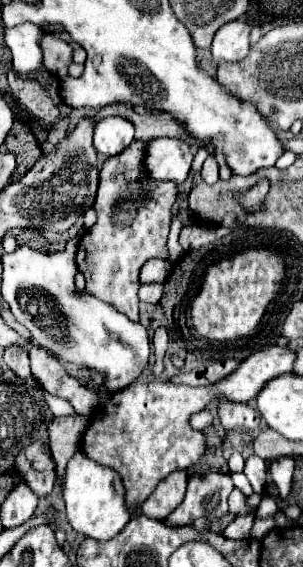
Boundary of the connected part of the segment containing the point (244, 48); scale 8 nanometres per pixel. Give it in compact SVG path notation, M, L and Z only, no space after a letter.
M230 21L218 29L212 41L212 61L242 61L250 51L250 25L244 21Z

